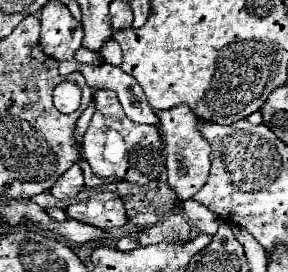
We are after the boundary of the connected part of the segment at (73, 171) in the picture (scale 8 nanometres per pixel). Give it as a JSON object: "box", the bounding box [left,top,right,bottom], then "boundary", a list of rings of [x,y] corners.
{"box":[50,164,84,200],"boundary":[[[76,164],[76,166],[70,166],[70,170],[62,174],[62,178],[58,178],[58,182],[50,188],[50,194],[58,200],[72,200],[82,188],[84,188],[84,178],[82,178],[80,166]]]}

